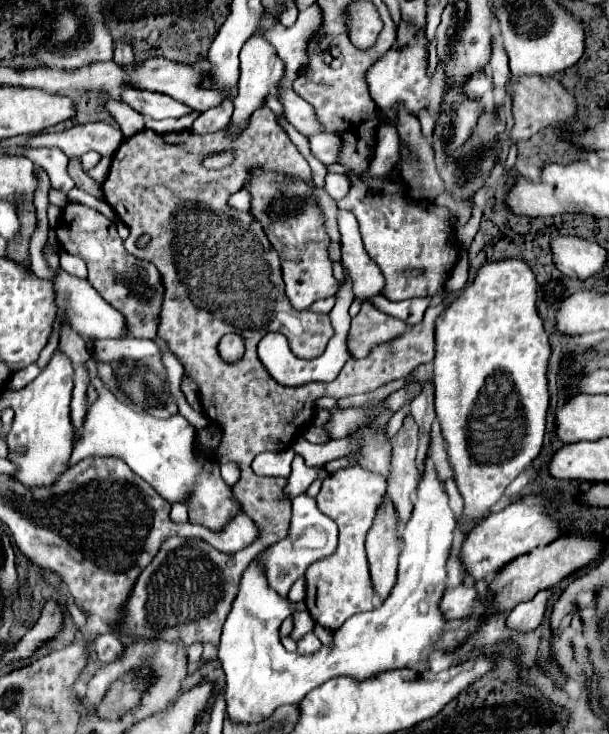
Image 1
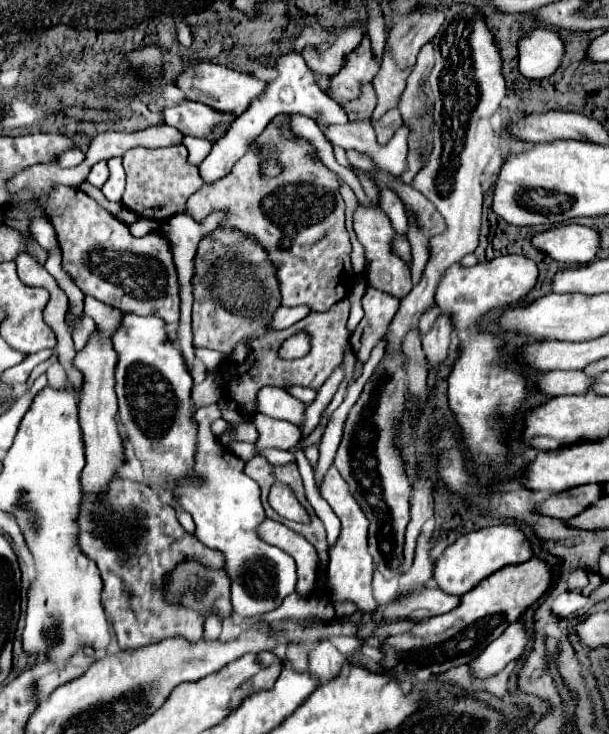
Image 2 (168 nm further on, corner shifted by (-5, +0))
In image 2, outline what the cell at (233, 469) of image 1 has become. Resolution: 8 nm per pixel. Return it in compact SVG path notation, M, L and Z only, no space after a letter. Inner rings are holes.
M254 414L252 424L258 430L256 450L262 450L262 448L290 450L302 438L300 430L286 420L276 420L276 418L270 418L270 416L264 416L264 414Z

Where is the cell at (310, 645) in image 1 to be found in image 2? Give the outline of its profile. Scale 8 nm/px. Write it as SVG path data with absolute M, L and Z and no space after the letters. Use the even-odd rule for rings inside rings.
M328 640L324 642L316 642L316 648L310 652L308 656L308 664L310 664L310 672L314 678L318 678L320 682L326 682L330 678L334 678L342 664L344 664L344 654L340 654Z

